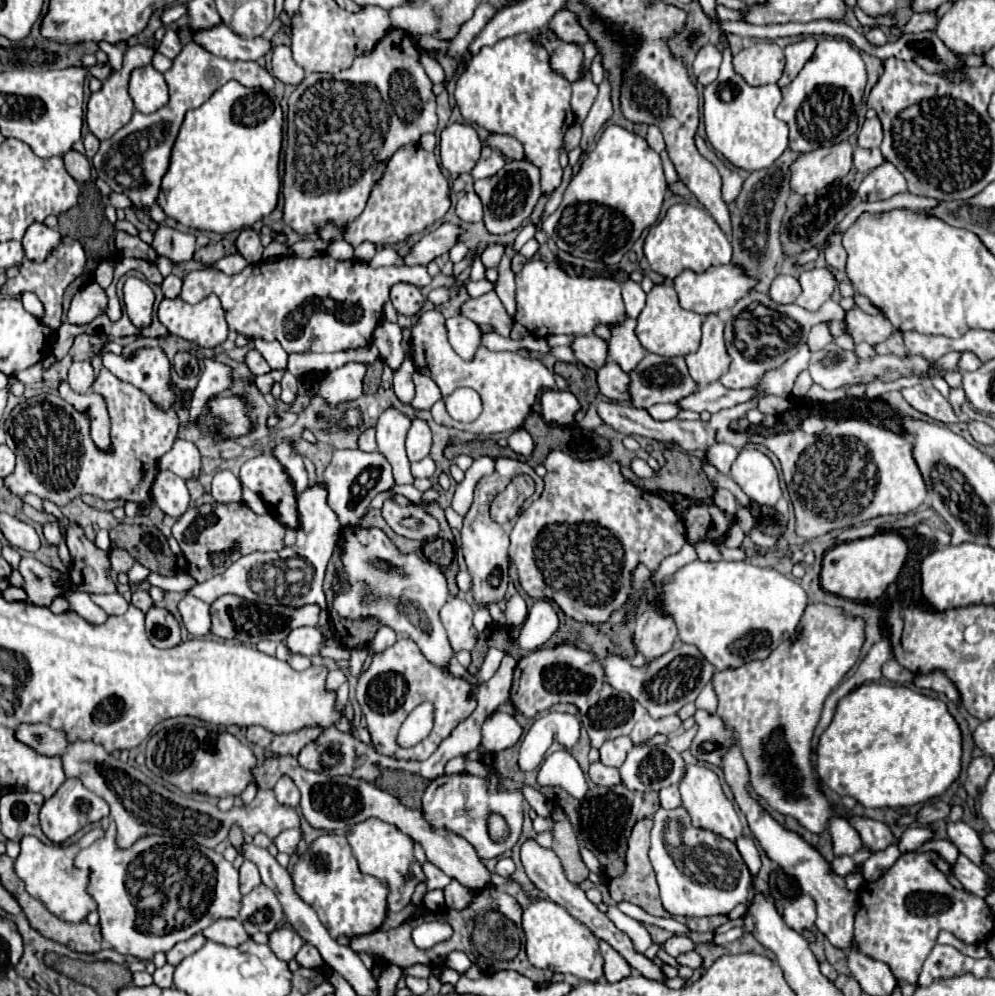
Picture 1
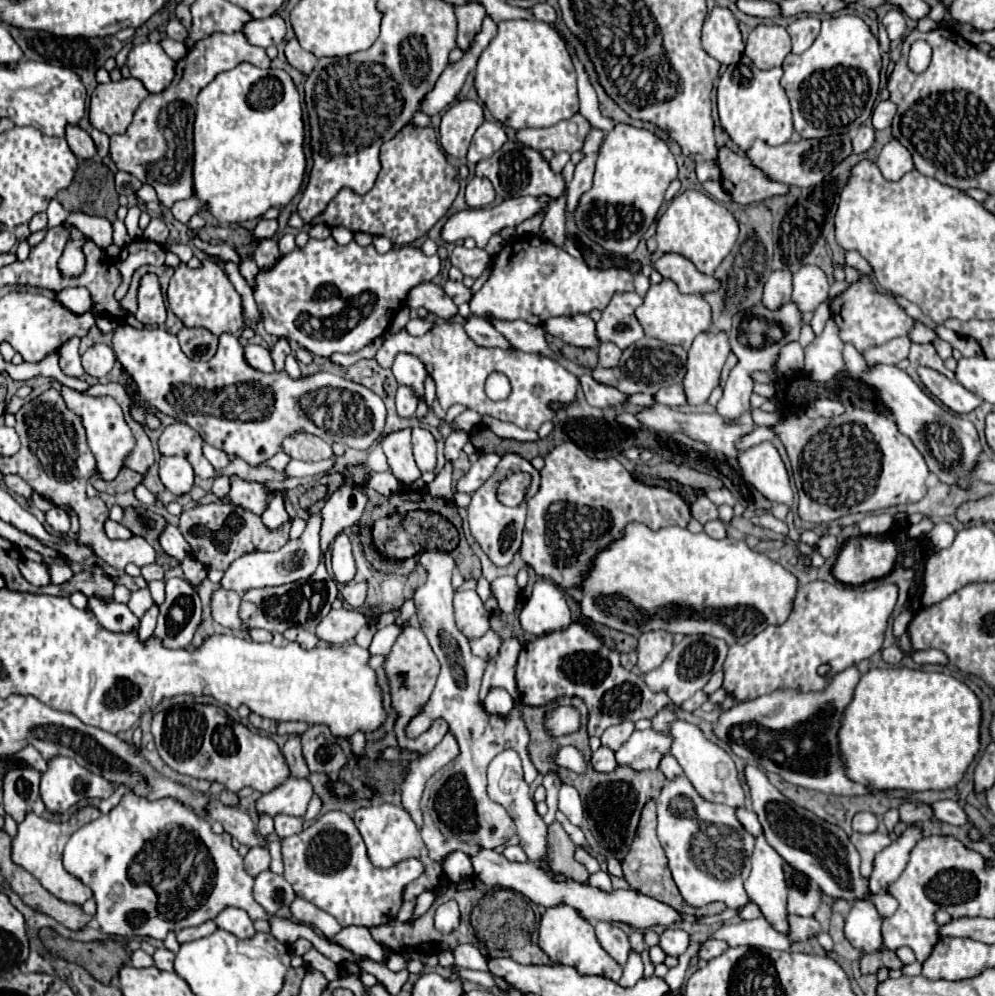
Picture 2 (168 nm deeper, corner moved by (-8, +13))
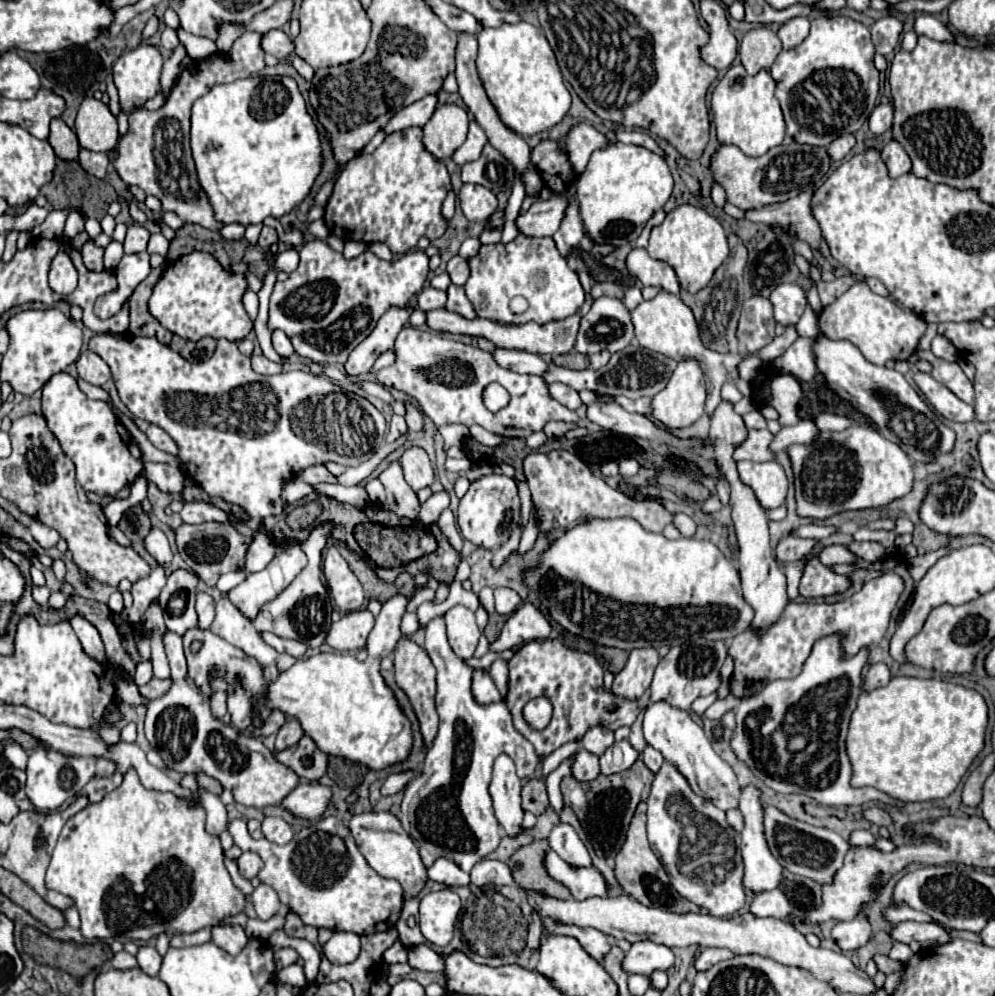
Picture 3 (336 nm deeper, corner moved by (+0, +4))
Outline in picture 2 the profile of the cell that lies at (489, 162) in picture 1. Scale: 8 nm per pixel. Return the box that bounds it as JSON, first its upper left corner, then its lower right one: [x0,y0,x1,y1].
[468,121,506,163]

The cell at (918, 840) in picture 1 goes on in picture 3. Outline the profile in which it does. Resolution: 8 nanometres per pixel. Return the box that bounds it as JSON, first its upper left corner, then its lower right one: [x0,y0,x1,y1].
[832,910,870,950]

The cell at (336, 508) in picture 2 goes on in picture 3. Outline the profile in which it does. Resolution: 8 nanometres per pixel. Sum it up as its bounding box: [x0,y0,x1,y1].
[252,524,332,648]

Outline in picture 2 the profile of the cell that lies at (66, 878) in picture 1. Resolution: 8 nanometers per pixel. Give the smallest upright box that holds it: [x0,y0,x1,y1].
[12,807,100,905]

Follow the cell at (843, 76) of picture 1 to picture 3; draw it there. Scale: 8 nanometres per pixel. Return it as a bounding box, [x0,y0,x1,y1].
[768,16,880,146]

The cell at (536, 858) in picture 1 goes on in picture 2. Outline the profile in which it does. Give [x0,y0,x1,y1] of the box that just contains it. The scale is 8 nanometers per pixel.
[488,751,548,861]

